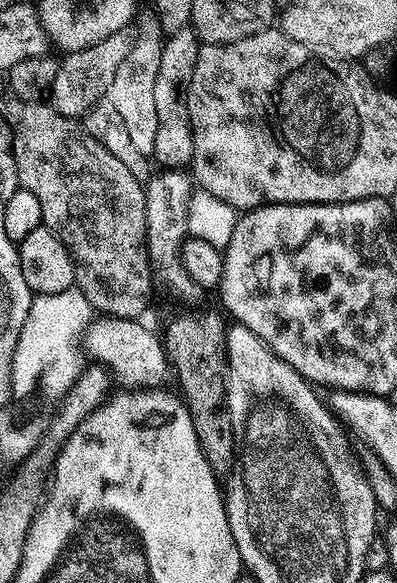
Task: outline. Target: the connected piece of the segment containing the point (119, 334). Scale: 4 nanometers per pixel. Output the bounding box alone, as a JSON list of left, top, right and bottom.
[85,319,171,390]

